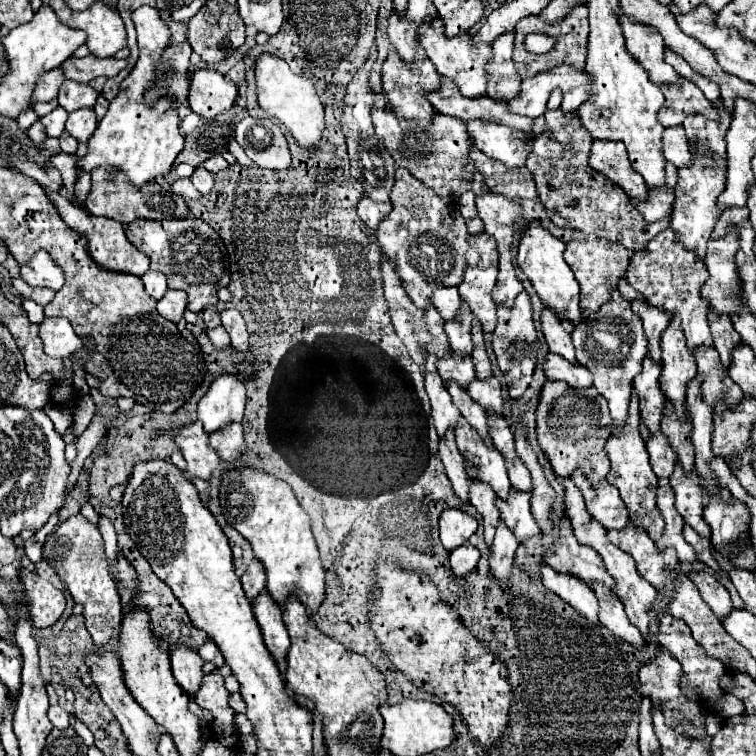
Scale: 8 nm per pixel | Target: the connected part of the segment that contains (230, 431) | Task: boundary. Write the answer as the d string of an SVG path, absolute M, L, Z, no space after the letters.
M230 423L220 431L210 435L210 445L218 451L218 455L226 461L238 461L246 453L246 441L242 435L240 423Z

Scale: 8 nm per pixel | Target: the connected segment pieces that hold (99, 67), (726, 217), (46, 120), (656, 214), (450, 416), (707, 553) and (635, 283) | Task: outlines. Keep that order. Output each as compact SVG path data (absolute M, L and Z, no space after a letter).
M88 55L84 59L70 57L62 63L62 71L66 73L66 77L78 83L88 83L100 75L112 77L112 75L118 75L126 67L128 67L128 59L114 59L114 57L96 59L94 55Z
M746 207L724 211L724 213L720 215L720 219L718 219L716 229L712 231L712 237L722 237L726 225L738 225L738 223L744 223L746 219L748 219L748 211L746 211Z
M56 107L50 115L40 117L40 123L46 127L48 137L60 137L64 133L64 123L66 123L68 113L62 107Z
M666 163L666 183L662 187L656 187L650 191L650 197L646 203L642 201L634 201L634 207L642 213L642 217L650 223L654 221L662 221L668 219L672 205L674 205L674 187L676 187L676 177L678 177L678 169L672 163Z
M426 373L424 375L426 381L426 391L432 403L432 417L434 417L434 425L438 431L438 437L442 437L448 429L454 429L458 425L458 419L462 419L460 411L454 407L440 375L434 373Z
M688 525L684 527L684 539L686 539L686 543L690 543L690 545L694 547L698 561L702 561L702 563L708 565L710 569L714 569L718 575L722 575L722 577L728 579L728 575L720 569L720 565L716 563L716 559L714 559L714 555L712 555L712 543L710 543L710 539L702 539L702 537L700 537L698 533L694 533L692 527L688 527Z
M670 227L666 231L662 231L660 235L656 235L646 245L646 249L634 253L634 257L630 259L626 277L632 283L632 287L642 291L654 307L680 315L680 327L686 337L686 347L692 355L696 353L696 349L700 345L714 347L710 327L708 327L708 303L700 297L700 287L708 279L706 265L700 259L696 259L696 255L692 251L686 251L678 243L678 239Z

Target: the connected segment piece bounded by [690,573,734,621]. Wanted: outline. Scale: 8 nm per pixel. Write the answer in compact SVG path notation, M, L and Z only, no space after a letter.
M692 573L690 579L694 581L694 585L698 587L702 599L710 605L710 609L714 611L714 615L720 621L724 619L724 615L728 615L734 609L728 591L712 575L708 575L708 573Z

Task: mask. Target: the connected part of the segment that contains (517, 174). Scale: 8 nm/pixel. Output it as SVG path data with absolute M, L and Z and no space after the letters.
M474 145L470 149L470 159L484 175L484 181L492 193L502 193L510 199L534 199L534 179L528 167L508 169L504 163L482 155L482 151L478 151Z

